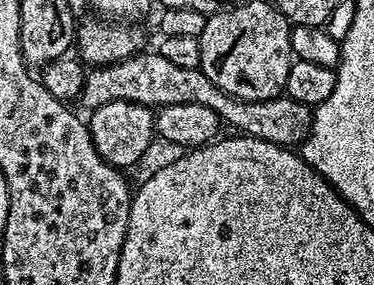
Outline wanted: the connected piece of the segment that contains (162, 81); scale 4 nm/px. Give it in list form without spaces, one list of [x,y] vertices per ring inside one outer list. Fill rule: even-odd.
[[[156,50],[139,51],[115,64],[94,66],[87,71],[82,84],[80,104],[86,110],[104,106],[108,102],[136,102],[151,110],[164,106],[177,106],[179,102],[196,102],[199,106],[209,106],[231,129],[243,136],[260,138],[264,142],[278,144],[282,148],[293,149],[301,145],[308,133],[314,117],[311,105],[296,102],[290,96],[279,94],[267,100],[241,100],[216,86],[201,68],[187,70],[168,62]]]

